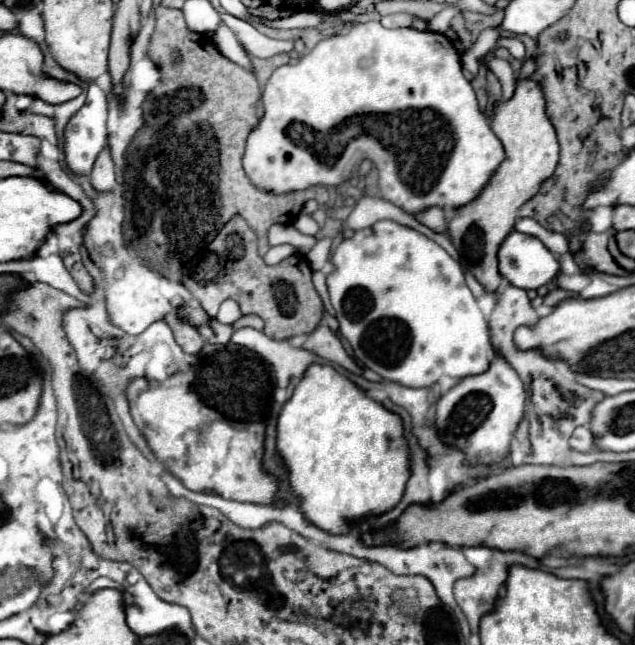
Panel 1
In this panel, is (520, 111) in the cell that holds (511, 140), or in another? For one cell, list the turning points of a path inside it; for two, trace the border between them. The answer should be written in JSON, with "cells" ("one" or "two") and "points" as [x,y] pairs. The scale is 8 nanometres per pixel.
{"cells":"one","points":[[523,127]]}

